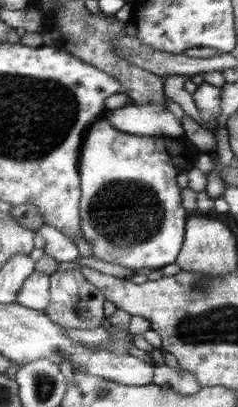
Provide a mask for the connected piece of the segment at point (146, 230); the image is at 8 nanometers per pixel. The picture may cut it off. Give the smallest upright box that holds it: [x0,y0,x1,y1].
[80,116,200,270]

